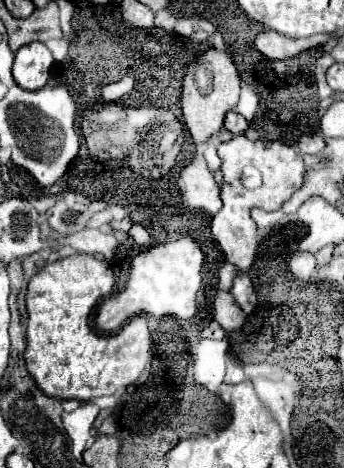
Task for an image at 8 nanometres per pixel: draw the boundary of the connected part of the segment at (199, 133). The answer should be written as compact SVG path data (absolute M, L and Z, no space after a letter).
M208 48L206 52L198 54L190 62L188 72L186 72L184 80L182 80L180 106L182 106L186 128L190 130L196 144L204 142L206 138L210 138L210 136L214 136L216 132L222 130L226 112L238 104L240 82L242 82L240 74L238 74L230 54L224 52L224 50Z

